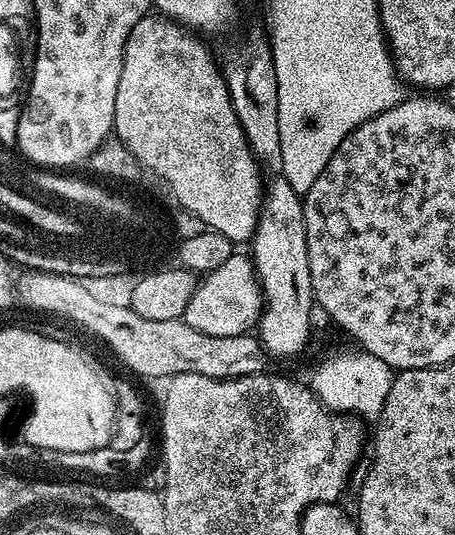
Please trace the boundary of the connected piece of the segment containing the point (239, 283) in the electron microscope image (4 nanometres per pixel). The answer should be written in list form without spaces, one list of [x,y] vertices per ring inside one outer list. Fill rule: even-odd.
[[[232,252],[221,267],[206,274],[196,284],[193,299],[189,299],[189,307],[185,307],[182,321],[207,335],[233,336],[242,333],[250,334],[256,328],[264,307],[263,291],[259,288],[259,279],[255,275],[250,256]]]

